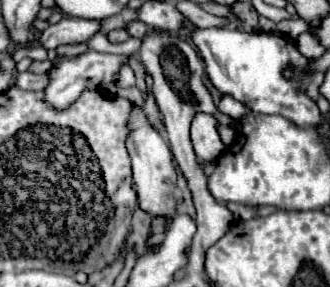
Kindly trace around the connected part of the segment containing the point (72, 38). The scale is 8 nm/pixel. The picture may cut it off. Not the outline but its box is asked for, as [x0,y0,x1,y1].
[39,18,101,48]

